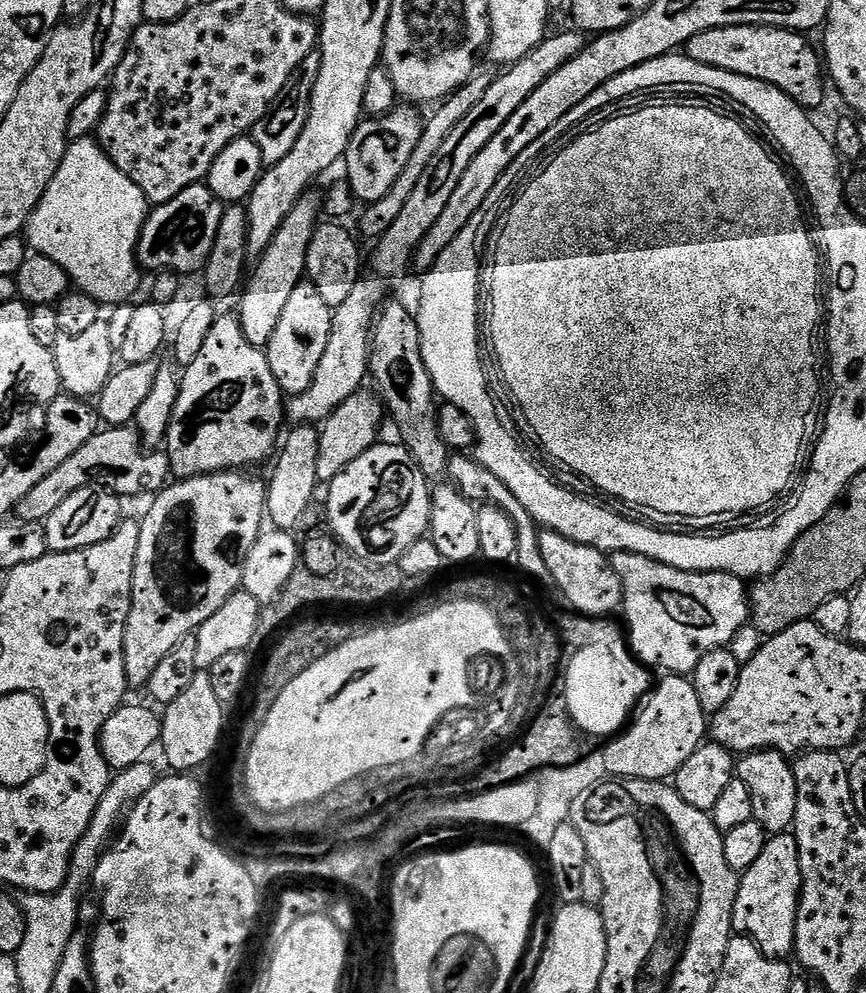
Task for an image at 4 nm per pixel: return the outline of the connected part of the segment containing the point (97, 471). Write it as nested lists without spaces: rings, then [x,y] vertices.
[[[108,426],[98,430],[82,446],[82,450],[70,454],[58,470],[53,470],[48,477],[42,478],[22,502],[18,502],[14,513],[15,519],[26,522],[46,522],[70,494],[83,488],[107,488],[121,498],[140,496],[143,492],[155,494],[165,487],[170,480],[167,455],[160,450],[149,450],[141,440],[139,432],[132,426]]]

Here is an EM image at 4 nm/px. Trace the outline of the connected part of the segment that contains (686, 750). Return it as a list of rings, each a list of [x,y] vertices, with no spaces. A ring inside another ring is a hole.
[[[671,674],[663,677],[664,681],[657,683],[651,689],[650,695],[643,701],[640,713],[635,713],[634,719],[611,741],[612,745],[604,752],[604,768],[612,778],[627,778],[629,780],[667,781],[675,777],[676,771],[694,754],[694,750],[706,740],[706,714],[702,710],[702,702],[698,702],[698,694],[694,690],[691,679]]]

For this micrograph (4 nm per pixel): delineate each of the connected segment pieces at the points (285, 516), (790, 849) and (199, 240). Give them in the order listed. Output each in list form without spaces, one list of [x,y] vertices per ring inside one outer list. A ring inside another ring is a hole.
[[[302,424],[291,429],[293,432],[283,437],[275,457],[276,465],[272,468],[272,477],[267,477],[266,487],[268,499],[266,501],[266,516],[272,520],[277,529],[292,530],[295,524],[307,514],[308,508],[313,507],[313,491],[318,478],[318,442],[320,428],[311,424]]]
[[[776,834],[758,854],[758,862],[740,876],[740,889],[732,915],[737,933],[751,936],[766,956],[788,958],[796,946],[796,919],[800,905],[800,851],[795,835]]]
[[[203,183],[191,184],[182,194],[178,194],[170,202],[155,205],[144,221],[144,229],[140,232],[140,241],[136,243],[136,263],[149,273],[174,272],[177,274],[199,273],[208,261],[210,250],[214,246],[214,238],[218,234],[218,226],[222,222],[225,205]]]

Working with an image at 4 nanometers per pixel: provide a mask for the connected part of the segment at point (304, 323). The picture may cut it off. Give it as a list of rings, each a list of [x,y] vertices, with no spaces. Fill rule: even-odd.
[[[311,282],[294,286],[266,349],[270,370],[280,391],[289,397],[302,394],[302,390],[314,382],[314,370],[318,370],[318,362],[322,362],[322,354],[326,351],[326,342],[330,342],[333,311],[333,308],[326,306],[322,294],[318,294]]]

